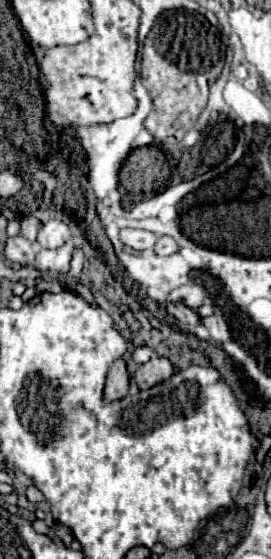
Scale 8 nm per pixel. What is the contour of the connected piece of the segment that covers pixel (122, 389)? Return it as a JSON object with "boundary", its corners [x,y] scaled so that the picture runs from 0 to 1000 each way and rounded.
{"boundary":[[[435,640],[391,676],[391,694],[384,694],[384,708],[391,716],[443,716],[472,705],[472,687],[480,687],[480,673],[465,662],[465,648],[450,640]]]}

